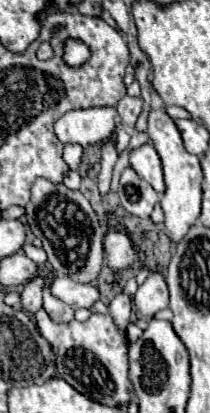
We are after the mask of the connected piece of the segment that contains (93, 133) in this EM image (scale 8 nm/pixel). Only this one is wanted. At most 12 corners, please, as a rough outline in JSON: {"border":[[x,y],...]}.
{"border":[[114,107],[68,111],[62,143],[102,145],[116,133]]}

